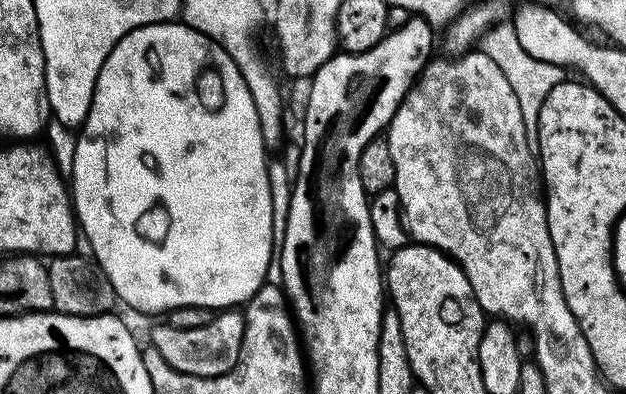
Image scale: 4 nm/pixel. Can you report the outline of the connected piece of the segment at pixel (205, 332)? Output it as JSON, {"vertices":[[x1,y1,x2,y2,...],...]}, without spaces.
{"vertices":[[229,308,218,313,206,327,175,328,168,324,155,327,151,349,159,352,159,356,163,356,163,360,167,360,171,368,175,368,175,372,183,372,187,376,214,378,223,376,231,372,231,368,235,368,239,352,243,348,244,335,244,313,240,309]]}

